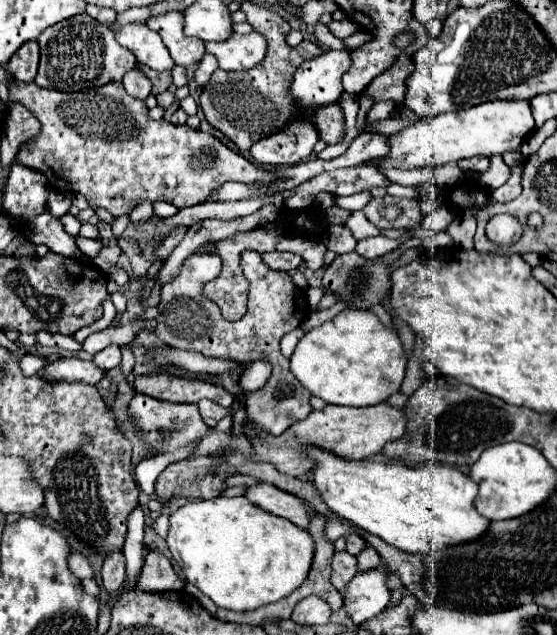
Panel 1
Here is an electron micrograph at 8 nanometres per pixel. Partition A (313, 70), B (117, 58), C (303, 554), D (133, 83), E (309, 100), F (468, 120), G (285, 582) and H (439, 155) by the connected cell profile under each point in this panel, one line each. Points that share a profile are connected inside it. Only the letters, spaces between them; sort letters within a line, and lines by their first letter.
A E
B
C G
D
F H

